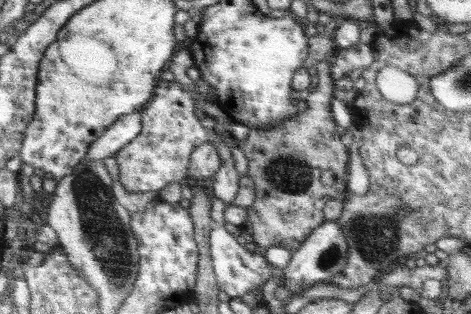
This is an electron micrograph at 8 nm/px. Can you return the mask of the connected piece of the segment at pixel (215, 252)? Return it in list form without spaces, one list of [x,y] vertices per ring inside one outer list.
[[[215,225],[210,233],[210,254],[212,266],[219,288],[232,297],[241,297],[247,291],[255,287],[263,287],[267,279],[271,279],[271,264],[267,265],[267,260],[259,259],[259,252],[249,253],[245,251],[233,235],[229,235],[223,226]]]

